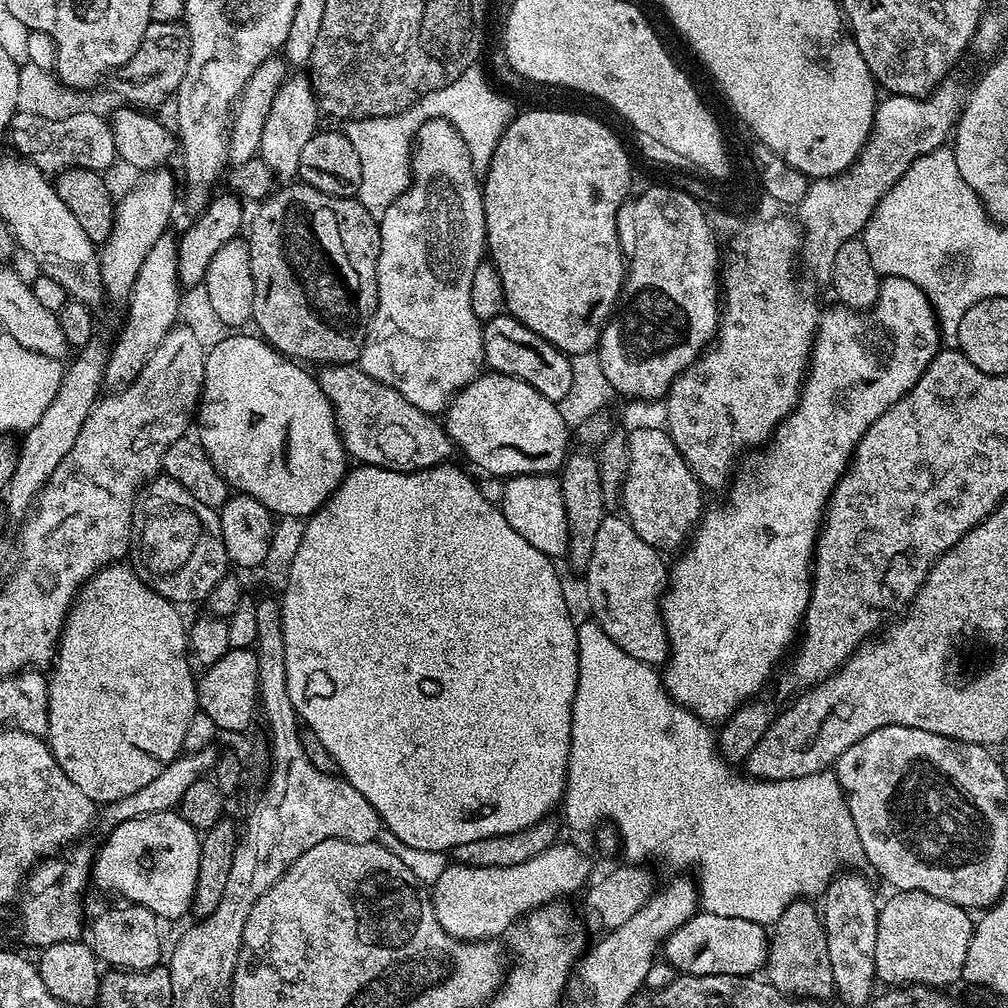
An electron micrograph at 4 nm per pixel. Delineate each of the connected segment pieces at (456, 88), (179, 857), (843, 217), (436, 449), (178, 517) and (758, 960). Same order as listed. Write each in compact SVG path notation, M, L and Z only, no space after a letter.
M473 66L464 71L450 86L426 94L405 112L393 116L343 121L342 131L354 145L358 162L362 162L362 178L358 199L371 216L381 217L412 182L412 154L417 132L427 120L445 120L458 130L462 142L470 150L473 169L487 172L494 150L514 115L512 104L488 85L488 80Z
M173 810L170 812L145 812L142 816L135 816L133 820L121 820L115 825L116 828L108 836L108 841L101 846L100 852L95 853L94 863L92 866L92 874L90 877L91 883L96 884L102 891L108 892L113 888L114 891L120 895L127 903L141 904L150 910L154 910L154 914L160 917L161 921L168 922L168 920L176 920L185 911L186 913L191 909L192 896L196 892L196 883L198 882L198 862L200 861L200 841L202 839L201 833L194 826L190 826L190 822L186 822L180 817L179 811Z
M941 82L929 96L885 95L877 103L872 133L848 171L839 172L837 176L816 178L809 183L798 206L798 224L802 229L798 256L803 271L805 268L824 286L832 283L832 263L834 254L838 254L838 246L863 233L873 208L887 194L890 186L894 186L894 182L898 182L898 178L902 178L902 174L918 158L949 143L964 106L966 92L958 85L948 83Z
M329 364L318 372L320 388L336 410L336 428L353 461L386 470L417 472L453 459L454 445L433 413L418 410L398 390L370 378L358 366Z
M157 475L136 497L136 508L132 511L130 564L142 582L177 606L192 604L195 600L205 601L230 572L219 511L202 506L190 490L169 476Z
M700 910L669 934L662 945L662 956L664 952L663 959L680 974L751 976L763 969L769 943L763 924Z

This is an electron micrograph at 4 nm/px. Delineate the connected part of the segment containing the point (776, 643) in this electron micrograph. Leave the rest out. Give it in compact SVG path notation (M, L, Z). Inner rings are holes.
M886 276L880 281L880 293L876 303L870 310L857 310L835 306L823 313L816 340L812 344L812 359L808 361L808 375L804 378L804 387L800 389L800 401L796 403L792 413L783 420L770 439L759 450L745 455L739 461L734 475L727 489L728 501L717 508L709 507L701 515L700 523L696 525L690 543L683 549L684 556L676 560L676 565L671 565L666 591L660 601L660 615L664 617L664 629L668 635L668 649L670 655L662 668L664 688L672 699L684 707L689 708L697 718L705 722L723 722L736 713L738 708L749 703L764 688L764 683L772 676L772 671L780 664L780 659L789 655L790 649L797 643L798 633L802 628L804 613L808 610L808 599L812 597L812 577L810 565L814 560L816 538L820 535L824 509L828 507L828 499L836 489L836 483L844 476L844 471L852 463L852 456L856 453L858 442L894 402L898 402L922 378L926 366L936 353L941 351L942 337L940 325L936 322L936 311L928 300L927 294L914 282L897 276Z

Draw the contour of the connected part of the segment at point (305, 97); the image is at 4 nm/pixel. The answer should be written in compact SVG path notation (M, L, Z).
M300 74L300 76L289 75L282 82L278 94L274 94L270 114L266 114L266 126L262 130L262 142L258 153L259 159L264 160L266 166L270 166L277 181L291 181L299 173L302 149L321 127L320 120L322 121L320 103L316 100L312 81L304 74Z

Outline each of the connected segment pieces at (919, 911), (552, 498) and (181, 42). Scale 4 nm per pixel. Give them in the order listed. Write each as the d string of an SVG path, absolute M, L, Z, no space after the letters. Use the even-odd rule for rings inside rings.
M899 890L879 905L876 914L874 962L876 978L884 986L923 986L944 990L964 975L974 920L969 909L954 906L922 890Z
M531 474L513 476L505 479L503 484L504 497L498 500L498 507L504 513L506 522L510 522L514 534L522 534L522 538L526 538L534 550L542 550L542 554L553 558L563 557L568 551L568 523L559 479L552 474Z
M158 22L149 24L134 58L124 65L122 75L124 81L117 83L115 89L122 98L132 106L144 110L155 109L167 96L175 96L182 78L186 74L186 66L190 62L190 38L187 27L183 23Z

